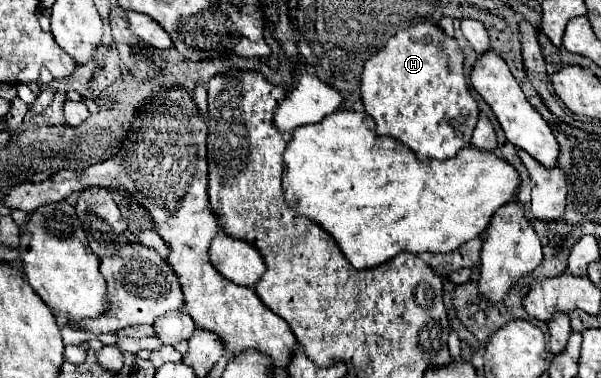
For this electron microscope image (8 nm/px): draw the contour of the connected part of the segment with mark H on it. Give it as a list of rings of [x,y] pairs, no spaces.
[[[433,20],[399,30],[383,50],[365,62],[361,74],[361,100],[365,104],[365,112],[373,116],[377,124],[377,134],[401,140],[423,160],[453,158],[459,148],[471,142],[471,134],[479,118],[477,100],[471,96],[465,80],[465,54],[457,40],[447,36]]]

